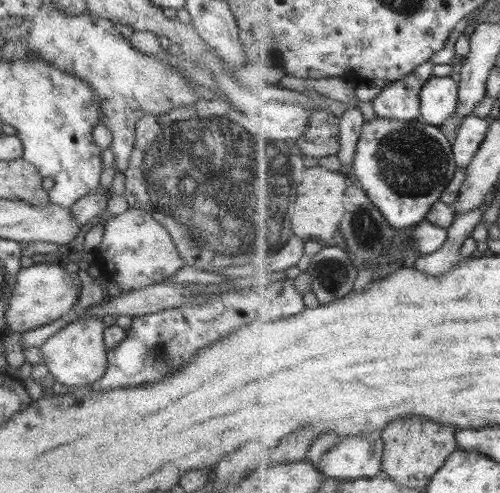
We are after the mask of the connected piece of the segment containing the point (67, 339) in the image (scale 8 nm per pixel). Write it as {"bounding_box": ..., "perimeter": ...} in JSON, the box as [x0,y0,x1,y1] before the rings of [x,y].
{"bounding_box":[38,318,107,387],"perimeter":[[[85,318],[67,324],[67,327],[61,328],[45,340],[38,349],[43,355],[42,364],[47,367],[55,382],[67,387],[76,387],[93,384],[101,378],[107,367],[107,351],[102,339],[104,329],[102,318]]]}

